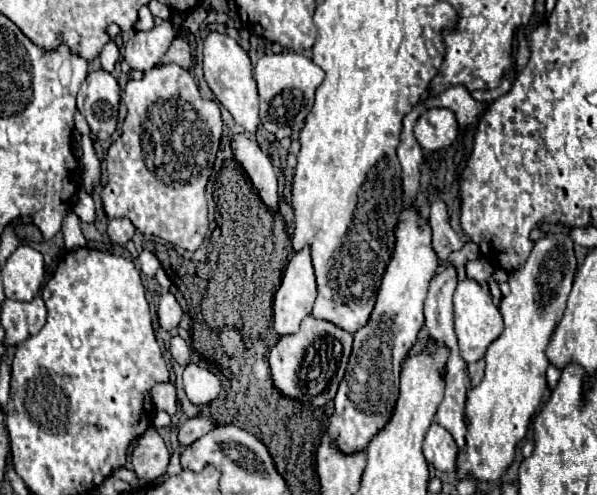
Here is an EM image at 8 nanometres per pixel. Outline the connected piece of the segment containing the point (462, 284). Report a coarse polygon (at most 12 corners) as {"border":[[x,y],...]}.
{"border":[[475,280],[455,290],[455,334],[469,362],[503,332],[503,316]]}

